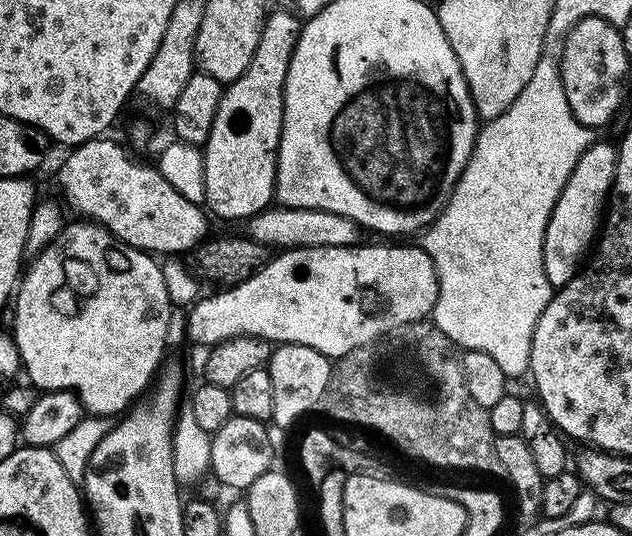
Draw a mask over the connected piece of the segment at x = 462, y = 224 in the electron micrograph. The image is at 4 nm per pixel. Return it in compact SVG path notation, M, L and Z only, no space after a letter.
M551 53L544 54L543 58L539 60L529 85L525 85L525 89L521 89L521 93L513 101L513 105L509 105L509 109L505 109L505 113L501 113L501 117L486 120L480 126L479 133L475 136L473 153L457 181L449 201L443 206L440 215L431 222L431 226L422 232L421 246L425 253L429 253L439 282L439 296L435 302L433 322L441 329L441 333L445 333L445 337L451 339L456 348L463 351L489 353L489 357L493 357L493 361L497 361L497 365L501 365L501 369L508 377L526 376L531 366L533 329L537 325L539 315L545 309L545 305L549 305L553 294L551 282L545 277L545 265L543 264L543 244L548 238L547 222L550 219L552 222L553 216L556 214L561 189L565 189L565 185L569 181L581 153L585 153L585 149L591 146L593 142L593 136L591 135L593 135L592 128L583 127L581 121L577 121L577 117L573 117L573 113L569 109L569 101L565 97L565 89L559 76L556 56L551 55Z

